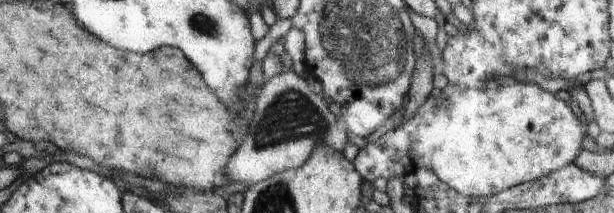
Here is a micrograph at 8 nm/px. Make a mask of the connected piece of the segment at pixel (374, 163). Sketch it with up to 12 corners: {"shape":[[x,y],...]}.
{"shape":[[514,80],[434,87],[360,149],[371,184],[424,168],[467,197],[572,164],[586,126]]}

